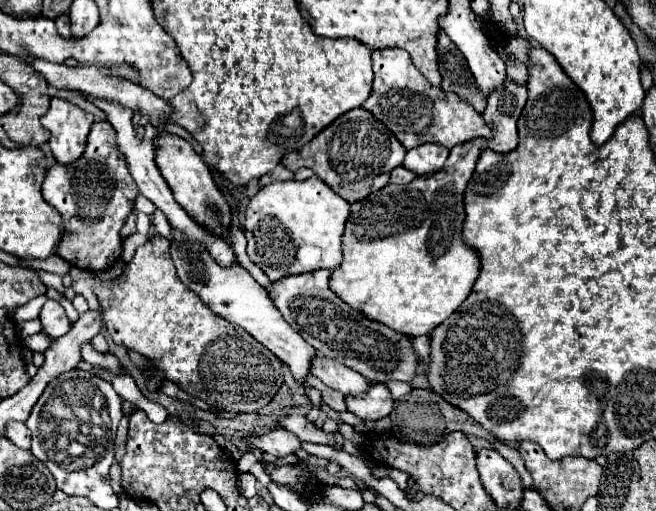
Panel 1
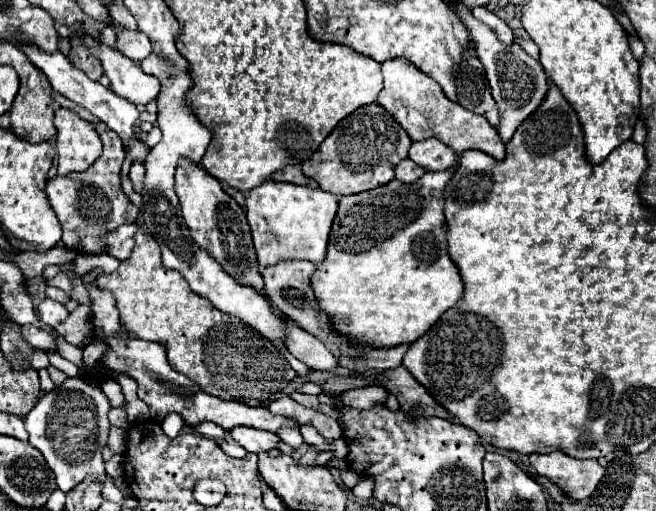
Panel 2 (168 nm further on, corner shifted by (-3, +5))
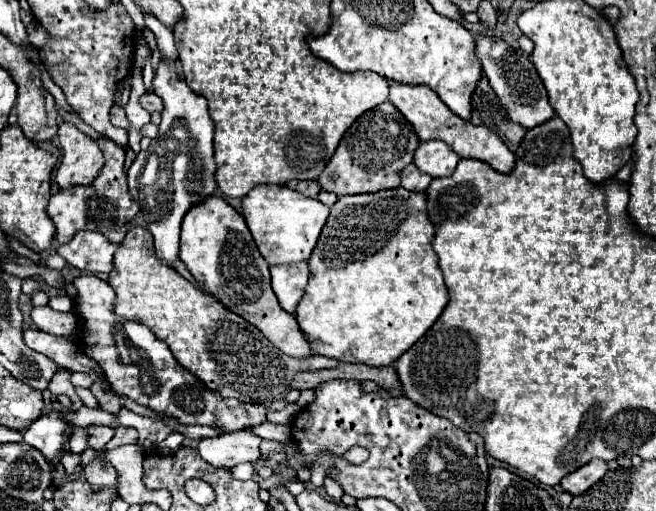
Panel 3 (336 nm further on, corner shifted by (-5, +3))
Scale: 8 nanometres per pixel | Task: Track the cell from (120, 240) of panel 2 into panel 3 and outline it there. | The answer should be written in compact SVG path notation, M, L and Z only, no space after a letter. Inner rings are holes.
M79 232L69 244L57 248L69 266L89 270L93 274L109 274L113 270L113 258L119 244L109 242L97 232Z

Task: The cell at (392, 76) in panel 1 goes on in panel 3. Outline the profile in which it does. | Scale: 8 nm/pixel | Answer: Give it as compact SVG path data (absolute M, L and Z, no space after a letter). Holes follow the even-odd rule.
M391 82L389 84L389 102L411 122L419 140L443 140L461 158L483 160L491 168L495 168L497 172L503 172L503 174L513 170L515 156L505 146L505 142L501 142L501 138L497 138L497 134L493 134L493 130L487 130L483 126L475 126L471 122L465 122L463 118L457 118L457 114L453 114L449 108L445 108L441 98L437 98L437 94L433 94L433 90L429 90L429 86L405 86L405 82Z

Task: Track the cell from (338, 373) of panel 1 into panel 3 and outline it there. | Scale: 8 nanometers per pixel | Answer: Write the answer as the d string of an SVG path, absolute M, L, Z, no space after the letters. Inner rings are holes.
M205 198L205 202L191 206L189 214L185 214L181 226L181 262L223 306L259 328L281 352L301 360L313 356L309 340L301 334L295 316L285 314L285 310L277 306L277 298L271 290L269 264L259 254L243 214L231 208L223 198Z

